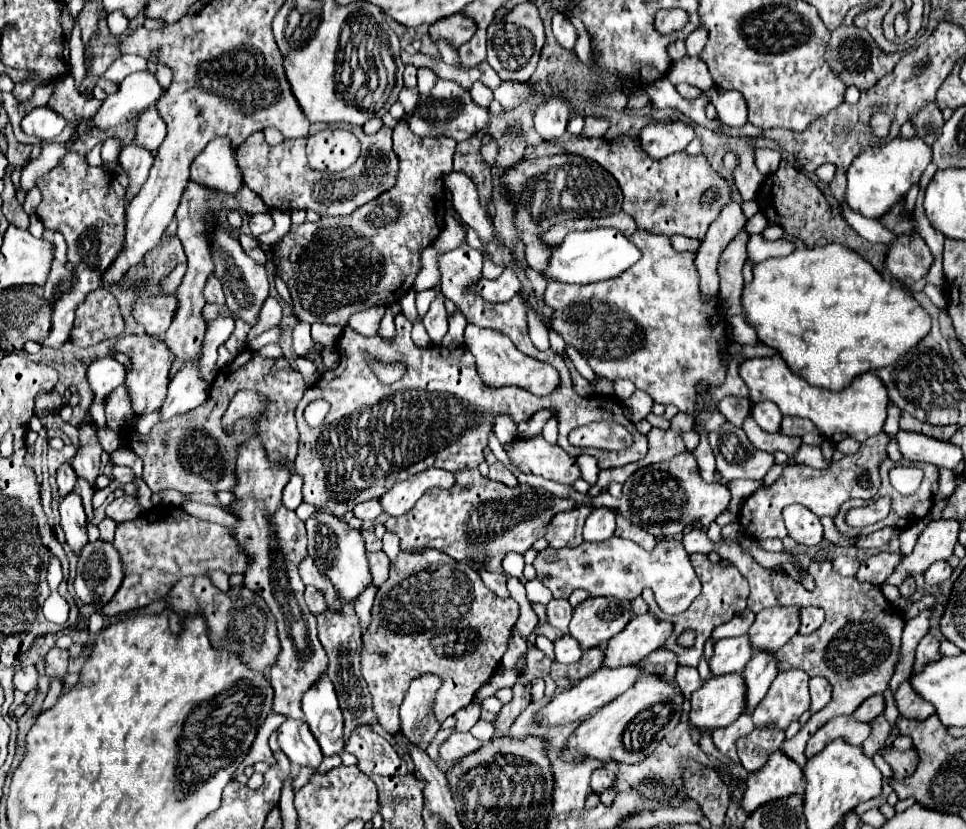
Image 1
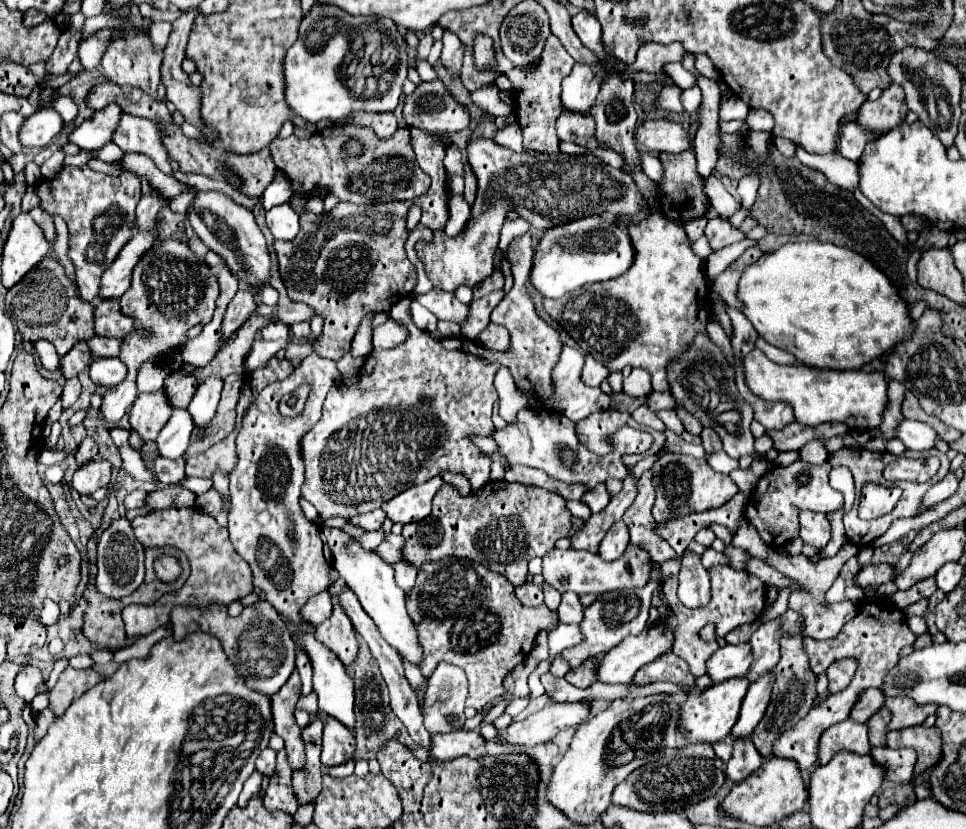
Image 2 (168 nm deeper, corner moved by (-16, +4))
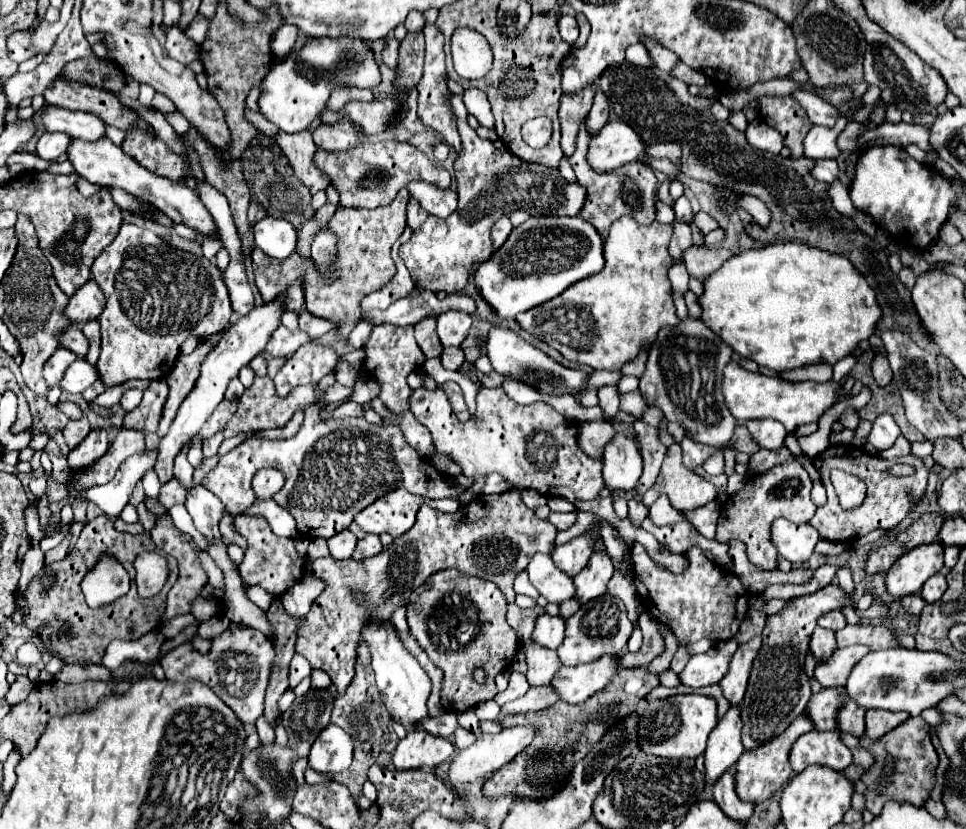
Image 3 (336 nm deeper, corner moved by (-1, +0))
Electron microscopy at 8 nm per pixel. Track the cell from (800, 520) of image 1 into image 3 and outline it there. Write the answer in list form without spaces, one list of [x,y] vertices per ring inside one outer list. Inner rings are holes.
[[[777,519],[771,527],[771,539],[787,561],[803,563],[811,557],[821,535],[811,523],[791,523],[787,519]]]

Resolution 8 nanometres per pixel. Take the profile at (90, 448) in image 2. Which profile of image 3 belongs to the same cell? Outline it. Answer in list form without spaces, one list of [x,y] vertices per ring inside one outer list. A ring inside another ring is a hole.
[[[81,417],[81,421],[69,421],[69,425],[63,429],[63,437],[69,449],[75,449],[89,435],[89,431],[91,427],[89,427],[87,417]]]

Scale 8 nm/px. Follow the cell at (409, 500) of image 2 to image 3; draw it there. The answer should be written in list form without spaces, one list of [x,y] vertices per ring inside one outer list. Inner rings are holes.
[[[395,489],[381,497],[381,501],[375,501],[369,505],[369,509],[363,509],[357,513],[355,523],[367,531],[367,533],[389,533],[391,537],[399,537],[405,531],[409,531],[415,523],[415,515],[419,511],[419,505],[427,503],[433,509],[439,511],[457,511],[459,503],[453,499],[427,499],[421,495],[405,493],[405,489]]]

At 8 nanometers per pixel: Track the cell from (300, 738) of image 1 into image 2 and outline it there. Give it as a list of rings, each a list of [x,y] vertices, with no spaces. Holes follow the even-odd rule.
[[[324,715],[324,741],[322,741],[322,763],[326,767],[336,767],[352,759],[356,753],[354,731],[340,725],[334,717]]]

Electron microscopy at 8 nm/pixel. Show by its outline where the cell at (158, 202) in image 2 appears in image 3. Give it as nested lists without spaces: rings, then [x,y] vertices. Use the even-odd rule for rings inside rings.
[[[123,223],[117,237],[95,259],[91,273],[107,299],[99,315],[101,355],[97,361],[105,387],[141,377],[163,379],[171,373],[179,347],[189,335],[207,339],[229,327],[233,309],[215,263],[167,245],[149,229]]]

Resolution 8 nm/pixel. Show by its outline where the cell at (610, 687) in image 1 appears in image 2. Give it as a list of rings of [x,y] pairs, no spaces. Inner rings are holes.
[[[586,701],[576,703],[550,703],[534,715],[528,715],[524,721],[514,721],[506,729],[498,731],[496,741],[508,745],[534,747],[554,739],[562,729],[580,725],[590,713]]]

